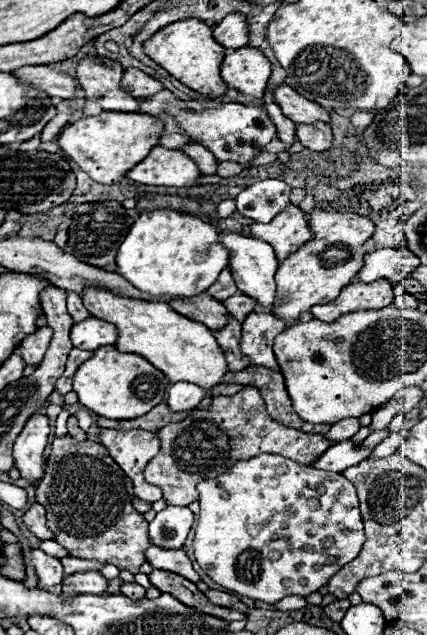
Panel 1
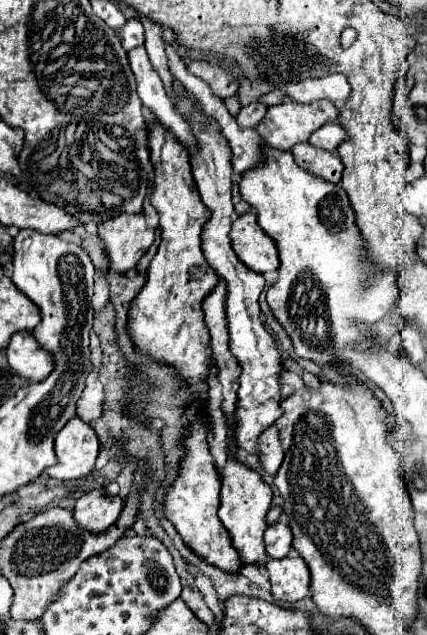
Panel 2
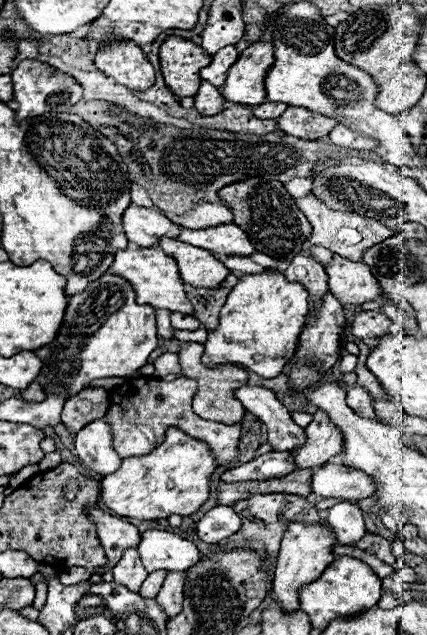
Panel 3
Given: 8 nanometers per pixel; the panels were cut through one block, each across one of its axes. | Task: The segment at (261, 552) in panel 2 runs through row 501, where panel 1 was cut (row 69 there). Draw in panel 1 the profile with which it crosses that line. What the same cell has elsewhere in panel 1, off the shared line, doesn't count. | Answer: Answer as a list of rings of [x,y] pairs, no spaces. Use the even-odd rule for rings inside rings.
[[[240,48],[224,56],[222,62],[222,80],[234,90],[260,100],[268,86],[272,64],[256,48]]]

